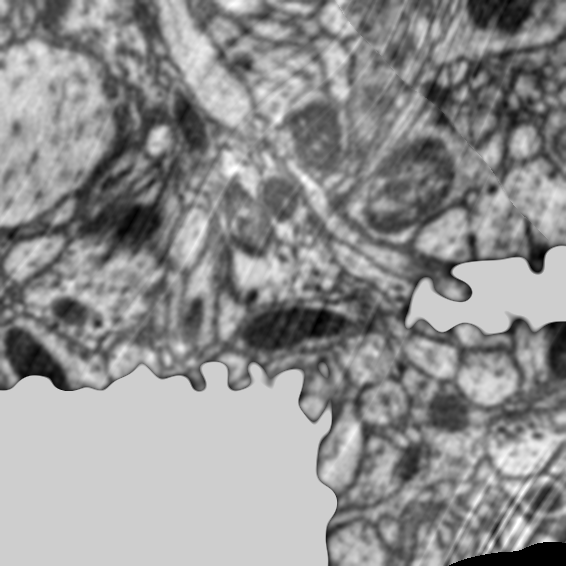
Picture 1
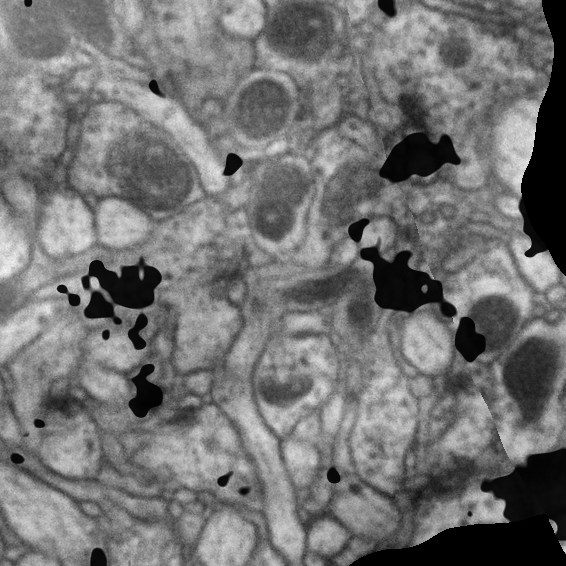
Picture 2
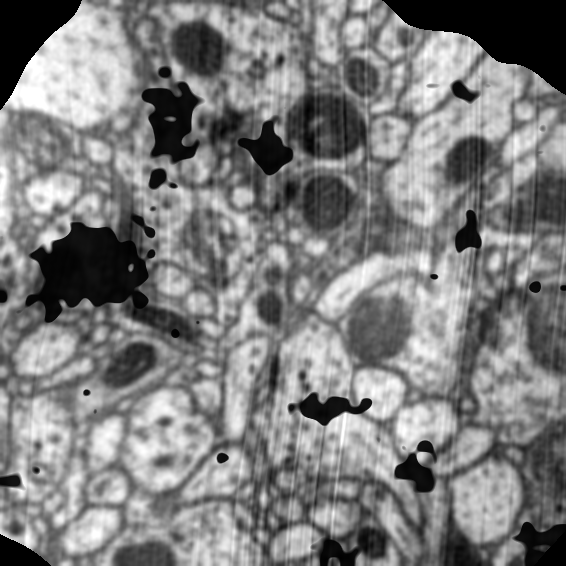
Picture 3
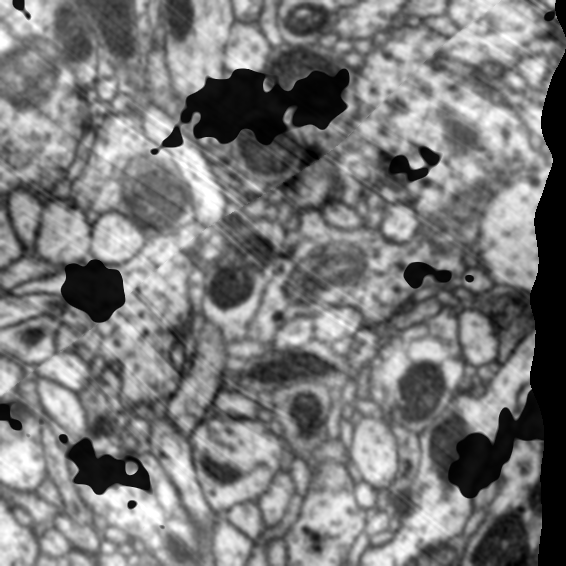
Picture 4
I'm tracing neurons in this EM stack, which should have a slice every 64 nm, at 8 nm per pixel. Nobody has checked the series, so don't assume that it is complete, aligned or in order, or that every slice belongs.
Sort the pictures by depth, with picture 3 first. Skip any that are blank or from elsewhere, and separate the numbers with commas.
3, 4, 2, 1

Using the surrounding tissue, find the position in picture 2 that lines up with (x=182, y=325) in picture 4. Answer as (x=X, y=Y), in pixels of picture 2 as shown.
(x=238, y=265)

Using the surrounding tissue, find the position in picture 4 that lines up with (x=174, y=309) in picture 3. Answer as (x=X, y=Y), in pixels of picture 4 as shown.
(x=312, y=350)

